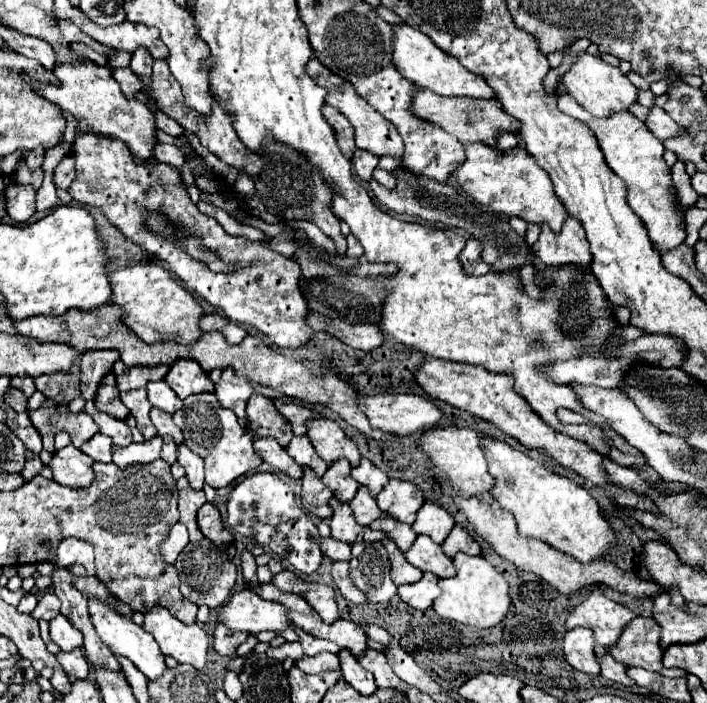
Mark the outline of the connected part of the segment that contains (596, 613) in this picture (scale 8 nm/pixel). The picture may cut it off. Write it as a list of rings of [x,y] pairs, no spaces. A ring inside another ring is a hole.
[[[592,593],[584,603],[580,603],[568,617],[566,629],[574,627],[590,627],[594,631],[594,639],[598,645],[610,647],[620,639],[624,627],[632,621],[634,611],[628,607],[610,601],[600,593]]]

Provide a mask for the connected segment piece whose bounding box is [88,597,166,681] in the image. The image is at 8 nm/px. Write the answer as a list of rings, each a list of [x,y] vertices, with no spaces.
[[[88,597],[88,609],[90,609],[90,619],[100,635],[100,639],[116,653],[122,655],[126,659],[130,659],[138,671],[142,671],[150,681],[160,679],[160,675],[164,673],[166,665],[164,665],[164,655],[160,653],[158,645],[154,643],[154,637],[150,633],[146,633],[142,627],[138,627],[134,621],[118,615],[114,609],[106,607],[104,603],[96,601],[94,597]]]

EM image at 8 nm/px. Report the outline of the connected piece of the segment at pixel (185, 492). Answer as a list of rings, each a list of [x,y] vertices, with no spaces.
[[[182,477],[176,481],[178,487],[178,511],[180,511],[180,523],[184,523],[188,527],[190,533],[190,541],[200,541],[204,535],[200,533],[198,525],[196,525],[196,511],[206,503],[206,495],[204,491],[192,491],[188,485],[188,479]]]

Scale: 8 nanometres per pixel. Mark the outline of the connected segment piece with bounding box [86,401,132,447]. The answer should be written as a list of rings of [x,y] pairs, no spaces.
[[[86,401],[86,413],[98,423],[100,427],[100,433],[108,435],[114,439],[114,445],[120,445],[120,447],[126,447],[132,443],[132,435],[130,435],[130,427],[126,425],[126,421],[120,421],[108,413],[102,413],[102,411],[96,411],[96,405],[94,401]]]

